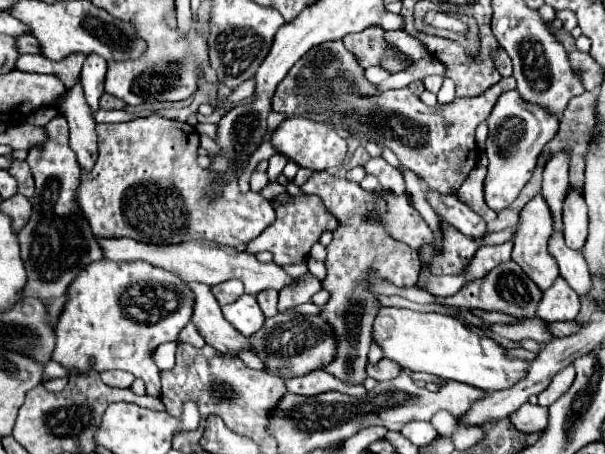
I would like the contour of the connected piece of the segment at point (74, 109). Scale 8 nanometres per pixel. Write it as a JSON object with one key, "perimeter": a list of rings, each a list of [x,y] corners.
{"perimeter":[[[76,84],[74,88],[70,88],[66,92],[66,100],[60,106],[60,112],[66,116],[68,126],[70,126],[70,148],[76,152],[78,162],[84,170],[94,168],[94,160],[98,158],[98,148],[96,148],[96,122],[94,122],[94,114],[88,108],[86,100],[84,100],[84,92],[82,92],[82,84]]]}

